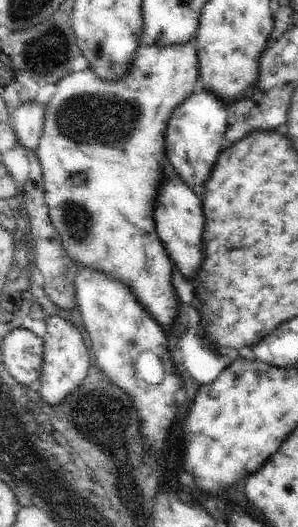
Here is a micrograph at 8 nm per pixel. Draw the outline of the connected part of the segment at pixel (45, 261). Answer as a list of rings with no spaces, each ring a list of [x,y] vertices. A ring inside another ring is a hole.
[[[27,150],[27,159],[29,160],[31,172],[27,177],[27,183],[20,190],[21,205],[29,215],[30,234],[29,237],[35,244],[35,271],[43,274],[43,290],[49,300],[67,310],[67,312],[75,312],[75,304],[77,302],[77,287],[75,277],[78,275],[76,264],[67,256],[63,248],[60,236],[57,234],[55,227],[50,219],[50,212],[46,203],[44,192],[44,178],[42,177],[42,166],[37,158],[36,152]],[[32,235],[32,236],[31,236]]]

